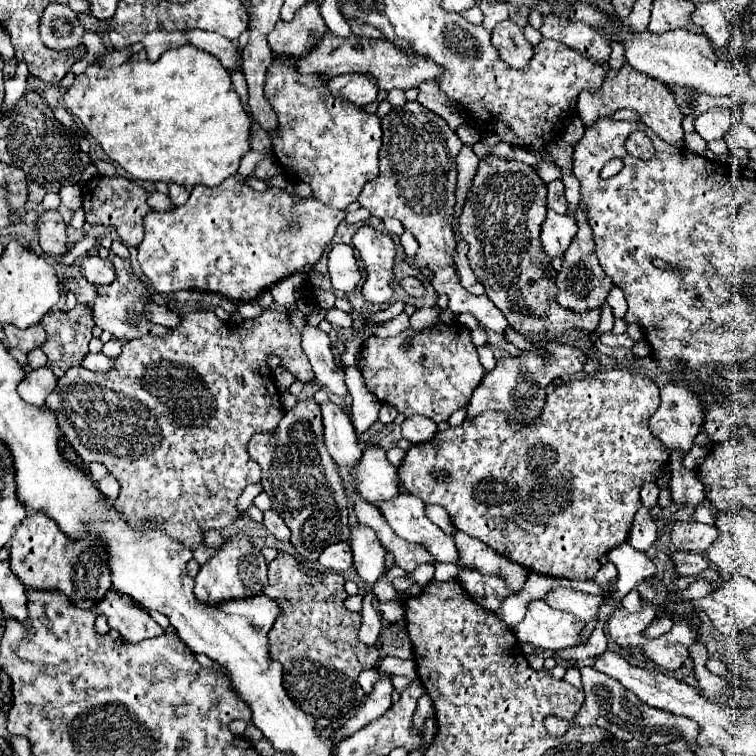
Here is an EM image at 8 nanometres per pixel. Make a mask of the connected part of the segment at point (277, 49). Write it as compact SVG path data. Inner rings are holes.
M308 2L294 14L292 22L278 20L274 30L266 36L266 40L274 54L300 58L306 52L310 52L314 38L322 38L324 32L326 32L326 24L324 18L320 16L318 4ZM312 32L316 32L316 36L312 36Z

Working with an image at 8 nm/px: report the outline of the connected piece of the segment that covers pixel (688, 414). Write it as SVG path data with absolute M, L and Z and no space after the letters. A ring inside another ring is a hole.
M680 384L664 386L660 390L660 398L662 398L662 404L650 418L650 432L668 448L668 452L678 452L684 458L686 452L690 452L690 448L694 446L694 438L702 426L702 418L704 418L702 402L696 398L694 392L690 392Z

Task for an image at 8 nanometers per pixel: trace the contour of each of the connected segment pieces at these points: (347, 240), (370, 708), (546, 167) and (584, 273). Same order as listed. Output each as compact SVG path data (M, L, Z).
M342 221L338 225L336 229L336 234L329 243L329 247L331 247L331 245L335 245L336 243L344 243L353 247L351 240L357 229L357 225L349 225L345 221Z
M382 674L382 678L374 684L372 694L364 700L364 704L356 712L356 716L352 716L344 726L336 728L330 742L334 746L338 746L342 740L346 740L348 736L352 736L354 732L358 732L360 728L364 728L376 716L382 716L390 706L392 706L392 684L390 684L390 678L386 674Z
M540 160L536 172L542 176L542 180L544 180L546 184L552 182L552 180L556 180L556 178L562 178L560 168L558 168L554 162L548 162L548 160Z
M578 206L576 210L576 222L578 222L578 232L570 244L570 248L566 250L564 254L564 262L562 262L562 270L558 272L558 278L556 278L556 284L560 288L560 294L558 294L558 302L564 304L564 308L570 308L570 310L576 310L576 312L584 312L584 310L590 310L590 308L596 308L596 306L602 306L608 292L610 292L610 286L612 286L612 280L606 276L606 272L602 270L600 262L598 262L598 256L594 252L594 240L592 240L592 226L588 224L588 214L586 214L586 208L582 210Z

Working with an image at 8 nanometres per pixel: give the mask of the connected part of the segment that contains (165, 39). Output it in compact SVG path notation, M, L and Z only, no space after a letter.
M148 32L142 44L148 54L148 60L156 62L166 50L186 44L186 36L182 32Z

